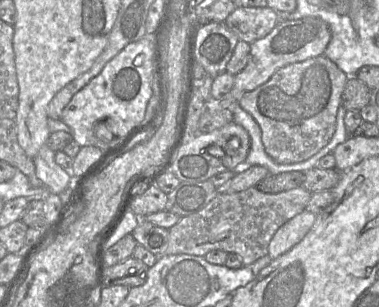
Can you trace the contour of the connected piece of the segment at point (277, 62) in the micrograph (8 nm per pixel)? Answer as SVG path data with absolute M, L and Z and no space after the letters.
M305 17L278 23L268 35L250 44L247 65L241 72L234 75L234 84L230 92L220 100L212 98L206 101L203 106L203 112L223 109L233 112L233 108L237 106L246 92L250 92L267 82L282 67L324 55L330 40L331 31L329 26L316 17Z

